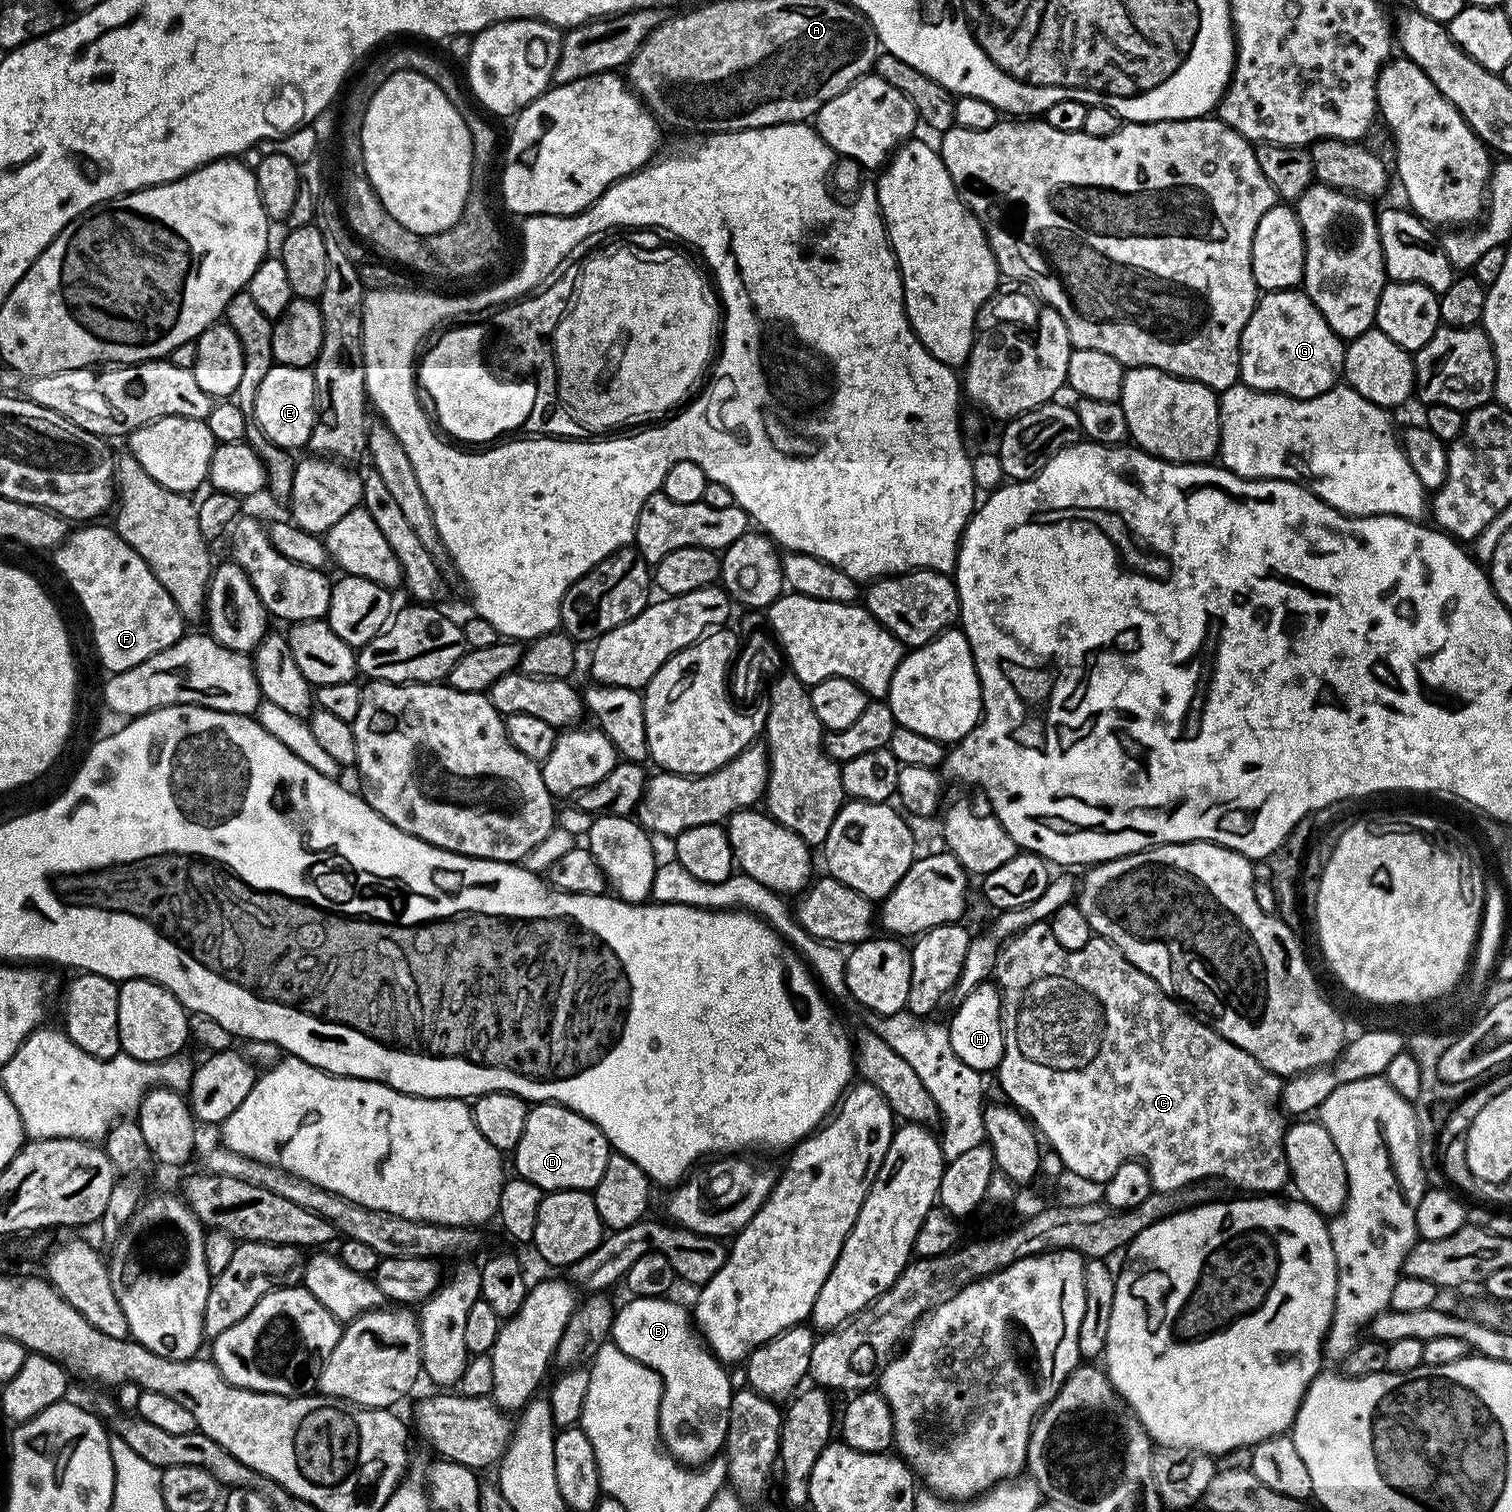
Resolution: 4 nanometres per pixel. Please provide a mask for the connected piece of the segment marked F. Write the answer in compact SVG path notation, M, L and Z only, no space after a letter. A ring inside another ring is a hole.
M92 522L69 531L67 538L59 548L51 553L56 568L68 579L70 587L76 591L84 612L88 615L88 624L92 627L92 640L96 643L96 656L105 668L105 673L125 672L174 646L186 634L186 621L174 598L166 594L162 582L154 578L150 566L132 549L111 527L103 528L100 522Z

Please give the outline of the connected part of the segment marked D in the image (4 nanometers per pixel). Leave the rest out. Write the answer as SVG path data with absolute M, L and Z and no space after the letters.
M536 1102L528 1109L526 1127L514 1153L515 1175L534 1182L545 1190L595 1189L610 1155L610 1145L602 1130L592 1120L570 1110L564 1104Z

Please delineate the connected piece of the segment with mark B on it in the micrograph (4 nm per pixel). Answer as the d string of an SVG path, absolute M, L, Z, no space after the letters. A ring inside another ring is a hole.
M637 1296L629 1299L629 1304L624 1304L621 1308L615 1309L612 1318L612 1331L610 1333L611 1343L618 1346L618 1350L622 1350L622 1354L626 1354L630 1358L634 1358L638 1362L644 1364L645 1369L650 1373L655 1374L661 1382L664 1383L664 1389L662 1390L662 1398L660 1402L660 1438L665 1448L671 1452L675 1460L680 1461L682 1464L689 1466L699 1466L701 1464L708 1463L714 1456L721 1455L724 1440L728 1436L728 1415L730 1414L730 1402L732 1401L732 1393L734 1391L734 1385L732 1380L728 1377L729 1369L725 1367L721 1361L716 1359L716 1356L712 1353L711 1348L707 1347L697 1329L694 1327L693 1317L680 1304L675 1304L672 1298L665 1298L663 1296Z

